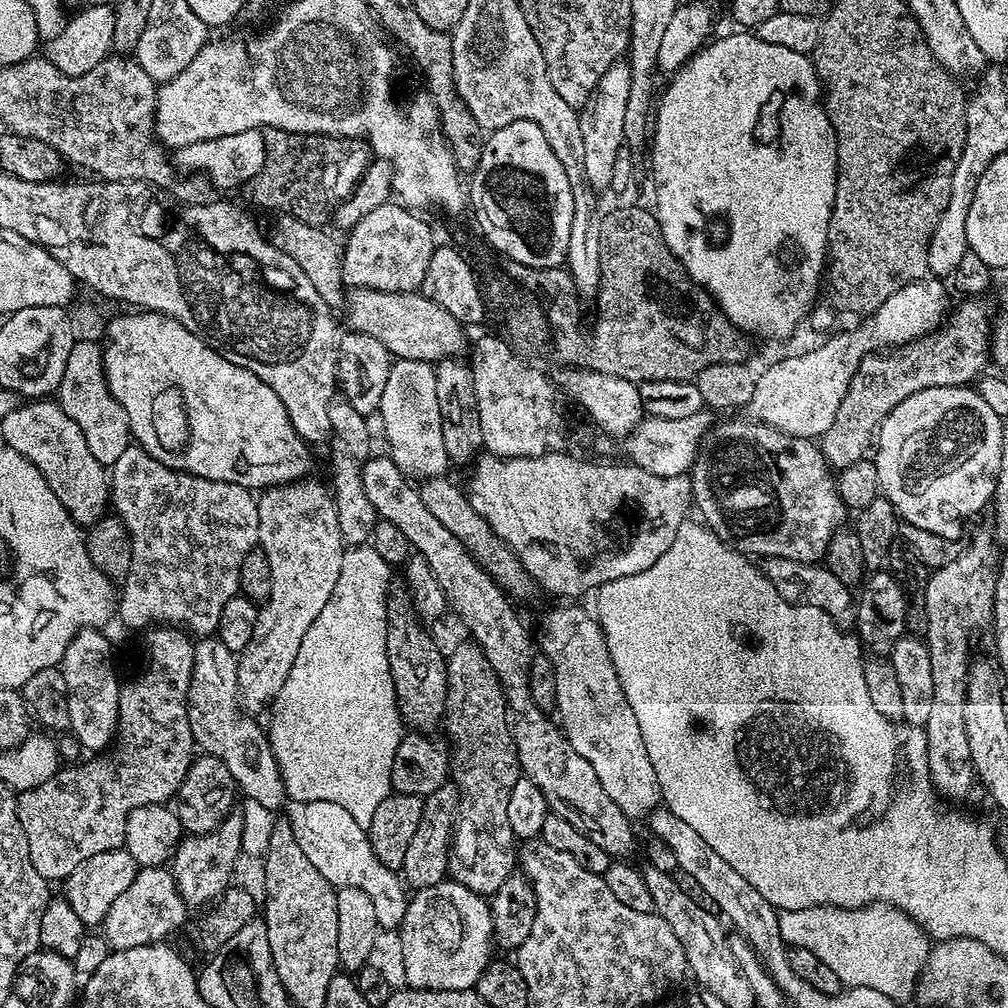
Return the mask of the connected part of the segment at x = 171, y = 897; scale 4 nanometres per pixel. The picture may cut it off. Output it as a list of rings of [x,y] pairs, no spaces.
[[[141,867],[134,882],[130,882],[130,886],[126,886],[126,890],[122,890],[122,894],[118,894],[118,898],[112,900],[102,921],[102,935],[108,941],[109,949],[117,952],[134,946],[158,944],[167,941],[171,932],[178,931],[187,922],[188,912],[189,905],[185,904],[184,899],[178,894],[172,873],[167,867]]]

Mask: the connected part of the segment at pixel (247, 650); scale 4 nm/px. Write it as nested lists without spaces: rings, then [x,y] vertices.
[[[312,479],[293,480],[291,484],[276,484],[273,488],[265,488],[256,501],[259,547],[263,548],[266,558],[270,558],[272,589],[268,599],[263,601],[257,611],[254,638],[250,638],[238,656],[240,707],[248,714],[256,714],[259,708],[267,709],[270,702],[275,701],[290,674],[290,666],[294,666],[294,658],[298,658],[298,646],[302,646],[302,638],[306,630],[310,630],[310,622],[314,622],[314,618],[322,614],[322,606],[330,602],[330,594],[334,594],[334,582],[338,582],[338,570],[342,570],[346,541],[340,535],[338,510],[335,509],[329,489]]]

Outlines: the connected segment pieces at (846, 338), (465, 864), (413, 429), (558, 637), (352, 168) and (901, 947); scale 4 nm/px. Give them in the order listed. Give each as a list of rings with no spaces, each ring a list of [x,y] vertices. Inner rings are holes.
[[[930,278],[925,284],[910,282],[902,286],[898,294],[890,294],[890,298],[886,298],[886,302],[882,302],[882,306],[867,317],[868,324],[858,325],[853,332],[837,331],[832,334],[837,336],[830,337],[825,344],[809,352],[774,361],[764,373],[760,372],[755,377],[754,394],[746,407],[747,415],[754,421],[798,438],[816,440],[823,437],[830,426],[834,426],[838,406],[850,386],[852,376],[867,356],[885,346],[909,344],[944,323],[950,311],[944,285],[945,281],[939,278]]]
[[[467,643],[446,656],[448,693],[442,720],[448,723],[447,739],[451,741],[450,780],[460,795],[448,871],[451,879],[488,898],[518,868],[518,838],[510,830],[506,806],[510,790],[522,779],[522,773],[502,686],[479,645]]]
[[[397,359],[386,378],[386,390],[378,409],[384,423],[384,436],[392,447],[390,457],[409,478],[443,476],[450,461],[446,442],[442,442],[442,414],[440,395],[436,385],[436,368],[426,360]]]
[[[558,606],[542,618],[538,648],[554,667],[555,711],[560,712],[558,724],[564,737],[594,766],[602,790],[610,794],[618,810],[629,818],[636,818],[640,800],[652,806],[661,799],[661,794],[656,787],[654,762],[650,762],[650,754],[646,754],[638,718],[634,718],[634,710],[630,710],[630,702],[626,702],[599,621],[580,606]],[[639,784],[644,788],[639,788]]]
[[[269,128],[264,132],[266,158],[262,170],[246,185],[248,196],[260,208],[273,208],[276,214],[286,214],[304,223],[324,226],[340,201],[351,194],[370,163],[370,149],[363,140],[345,140],[342,136],[307,136],[297,132],[287,132]]]
[[[882,903],[868,904],[864,908],[832,908],[829,904],[820,904],[806,910],[781,911],[779,915],[778,930],[785,945],[821,960],[828,972],[838,974],[841,985],[849,988],[870,986],[870,990],[879,990],[886,994],[886,998],[897,1002],[913,999],[916,979],[928,961],[930,940],[924,929],[917,926],[901,908]]]

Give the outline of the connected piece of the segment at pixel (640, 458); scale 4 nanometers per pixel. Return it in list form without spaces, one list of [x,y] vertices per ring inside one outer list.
[[[708,410],[695,412],[686,418],[648,416],[641,420],[640,425],[623,441],[624,452],[628,455],[625,457],[650,474],[659,476],[685,475],[692,467],[696,451],[703,443],[703,436],[712,428],[713,423],[713,413]]]

